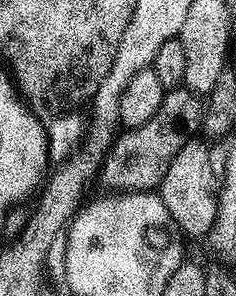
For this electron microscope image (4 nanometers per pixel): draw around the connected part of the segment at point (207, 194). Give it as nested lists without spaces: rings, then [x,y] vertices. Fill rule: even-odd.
[[[192,140],[185,144],[176,155],[175,161],[168,167],[167,174],[159,189],[164,208],[173,220],[174,227],[195,238],[206,237],[213,228],[217,217],[217,198],[219,195],[219,178],[215,176],[213,162],[206,148]]]

